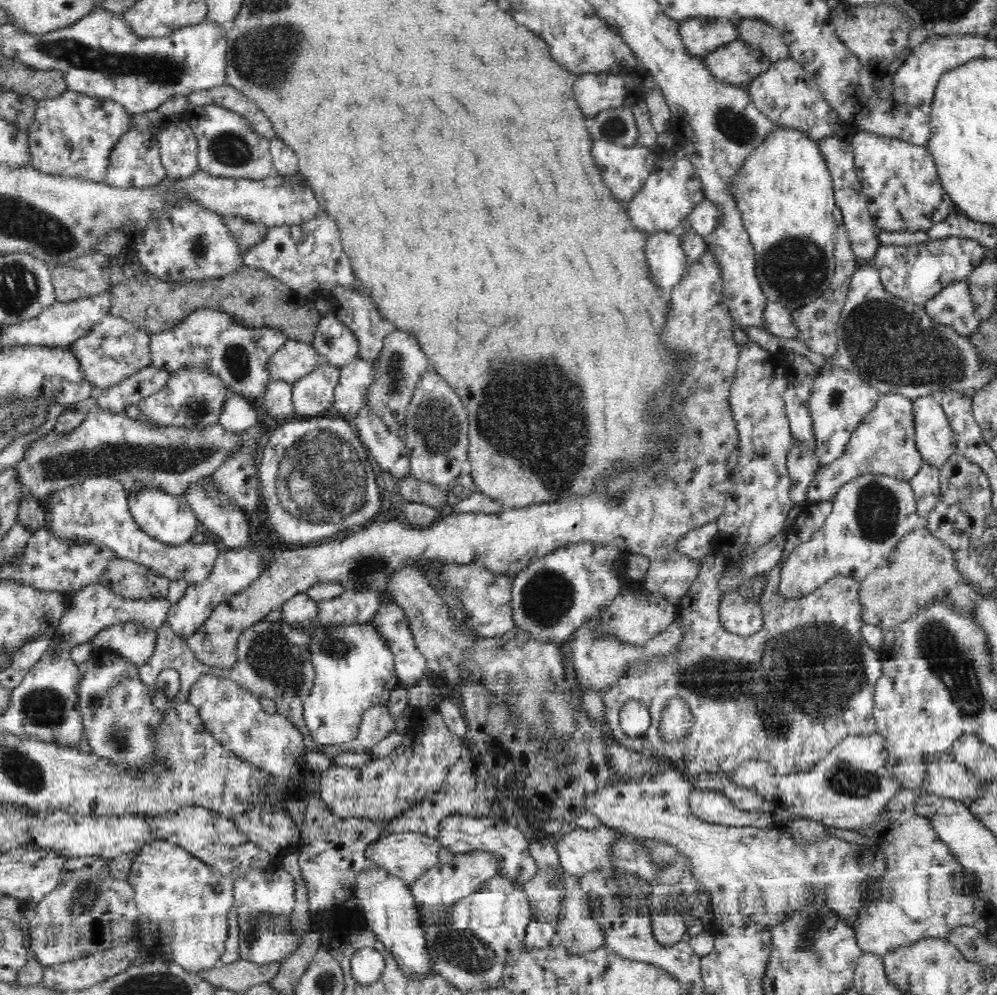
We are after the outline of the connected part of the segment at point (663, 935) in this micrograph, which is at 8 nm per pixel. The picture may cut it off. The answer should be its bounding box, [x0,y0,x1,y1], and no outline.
[653,898,689,945]

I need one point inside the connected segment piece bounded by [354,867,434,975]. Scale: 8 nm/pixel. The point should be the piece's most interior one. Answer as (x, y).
(387, 901)

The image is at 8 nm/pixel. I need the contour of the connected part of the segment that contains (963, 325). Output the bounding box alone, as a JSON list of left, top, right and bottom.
[924,279,981,336]

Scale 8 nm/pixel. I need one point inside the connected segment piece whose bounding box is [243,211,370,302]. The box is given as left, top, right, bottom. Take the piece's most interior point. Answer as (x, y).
(309, 259)

